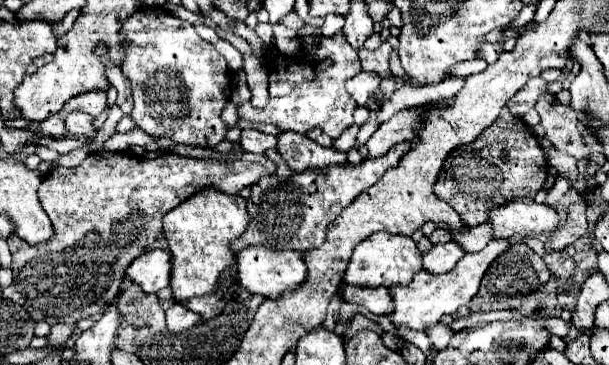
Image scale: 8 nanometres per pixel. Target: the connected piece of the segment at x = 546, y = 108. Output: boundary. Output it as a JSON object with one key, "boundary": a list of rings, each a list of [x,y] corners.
{"boundary":[[[549,93],[539,97],[535,109],[541,117],[545,137],[555,149],[569,153],[575,159],[587,159],[587,145],[577,131],[577,121],[581,119],[581,113],[575,113],[571,107],[561,105]]]}

